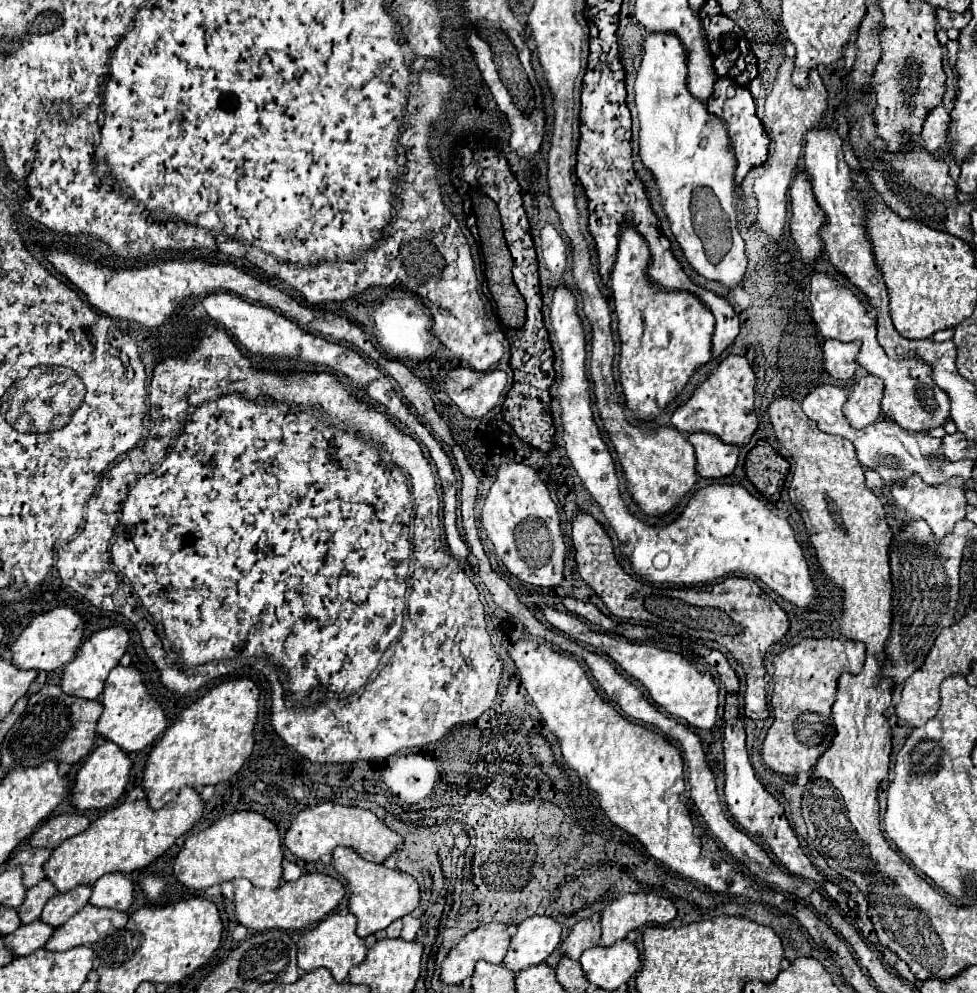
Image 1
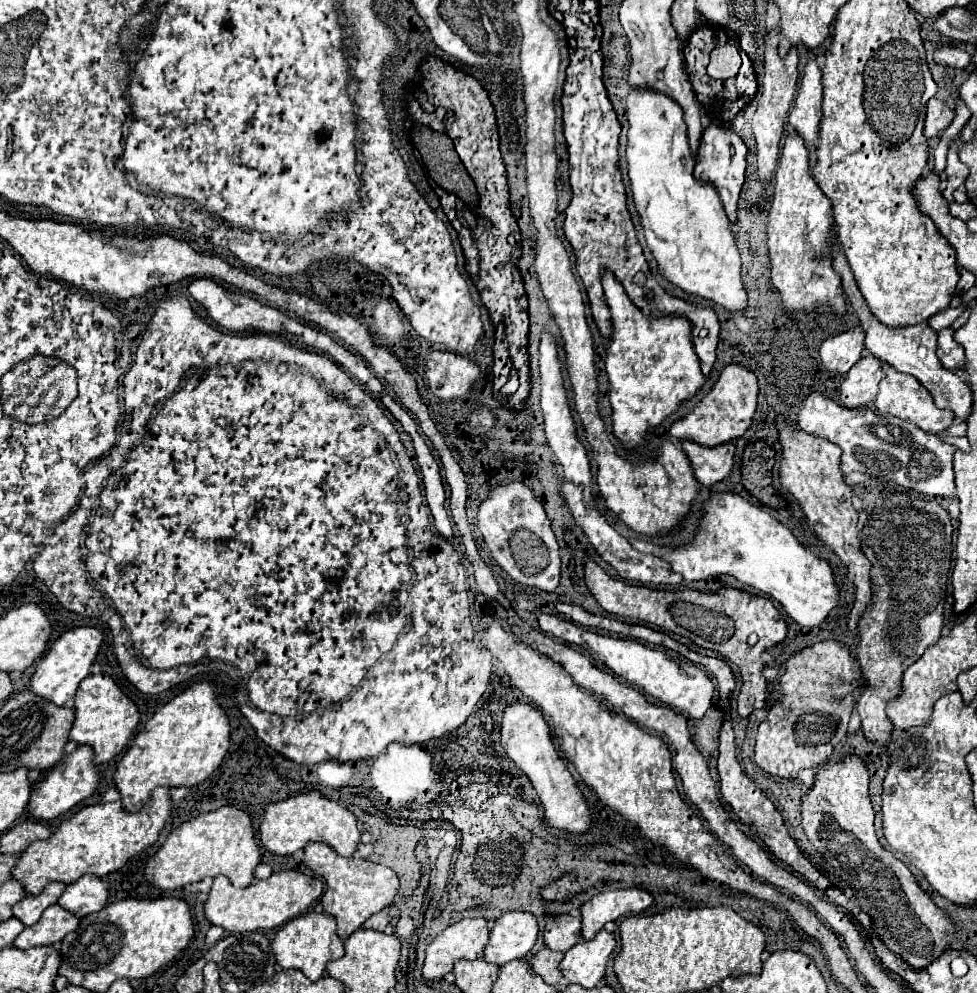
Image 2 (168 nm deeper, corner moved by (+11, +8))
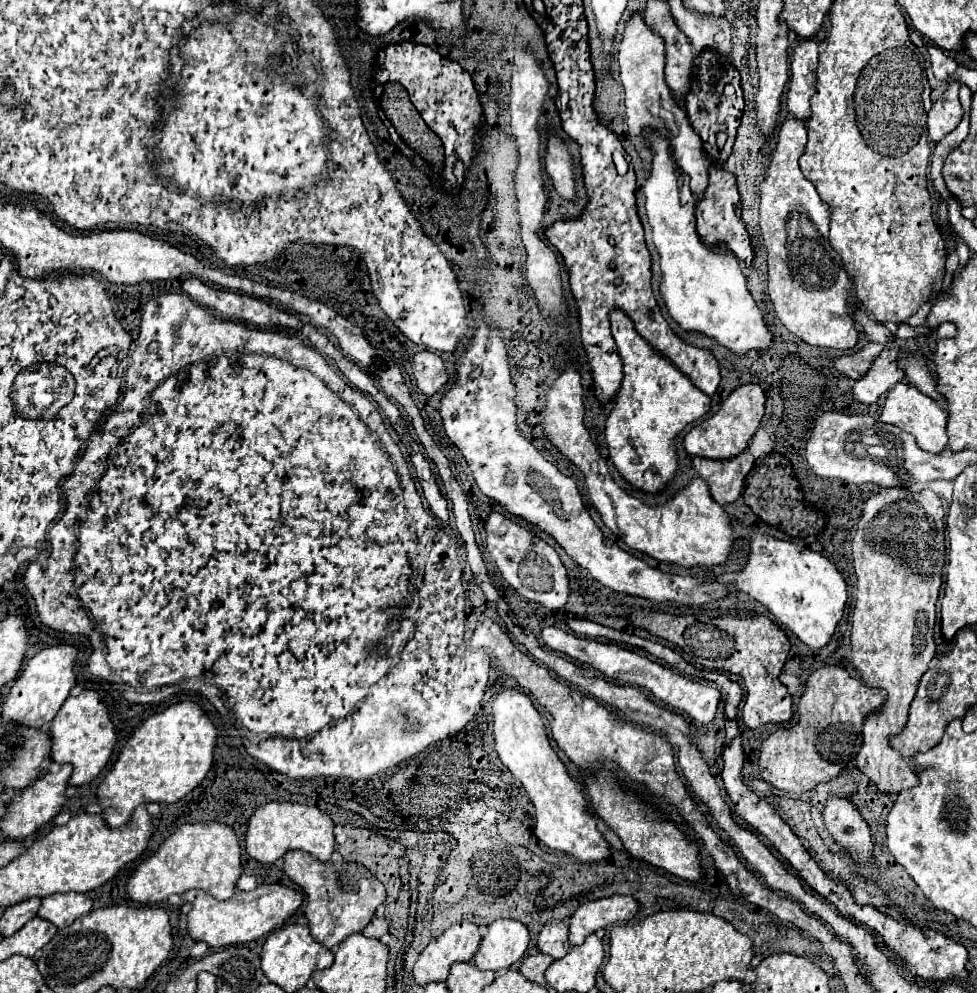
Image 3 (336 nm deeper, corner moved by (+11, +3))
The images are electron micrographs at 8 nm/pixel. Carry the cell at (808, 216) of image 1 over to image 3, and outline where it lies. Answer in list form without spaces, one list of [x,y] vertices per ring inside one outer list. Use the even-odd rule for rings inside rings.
[[[789,117],[779,129],[767,177],[759,185],[759,225],[769,255],[767,293],[777,317],[793,335],[809,345],[845,351],[857,343],[857,331],[847,309],[847,303],[851,299],[855,301],[851,295],[853,283],[827,239],[831,209],[799,169],[799,157],[805,151],[805,143],[805,123]]]

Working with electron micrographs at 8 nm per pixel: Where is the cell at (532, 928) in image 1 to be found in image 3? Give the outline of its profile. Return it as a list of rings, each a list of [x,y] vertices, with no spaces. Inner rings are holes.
[[[495,919],[487,927],[481,947],[475,953],[475,965],[483,971],[509,969],[525,955],[529,941],[531,941],[529,929],[521,921]]]

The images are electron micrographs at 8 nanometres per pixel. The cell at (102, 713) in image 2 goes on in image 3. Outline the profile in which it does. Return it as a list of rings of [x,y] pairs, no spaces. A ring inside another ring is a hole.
[[[85,689],[75,697],[69,697],[65,705],[59,709],[57,717],[51,721],[49,733],[53,737],[53,747],[51,747],[51,759],[57,763],[71,763],[73,765],[73,775],[71,775],[71,785],[85,785],[93,781],[107,765],[107,761],[113,755],[113,749],[117,745],[117,731],[111,721],[107,703],[103,697],[93,691]]]

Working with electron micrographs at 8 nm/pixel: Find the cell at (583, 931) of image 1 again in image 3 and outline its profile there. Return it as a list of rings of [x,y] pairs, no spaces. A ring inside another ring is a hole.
[[[551,921],[543,925],[539,937],[537,937],[537,947],[541,953],[561,959],[567,955],[571,943],[569,943],[569,925],[565,921]]]

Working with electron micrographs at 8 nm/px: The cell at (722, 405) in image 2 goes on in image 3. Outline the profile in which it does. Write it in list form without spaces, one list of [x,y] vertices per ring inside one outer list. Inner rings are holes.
[[[745,383],[739,385],[727,399],[723,399],[719,411],[705,421],[697,423],[685,437],[683,445],[691,455],[707,457],[707,459],[729,459],[735,457],[737,453],[745,451],[749,439],[753,437],[755,429],[759,427],[759,421],[763,417],[765,409],[765,395],[763,389],[755,383]]]

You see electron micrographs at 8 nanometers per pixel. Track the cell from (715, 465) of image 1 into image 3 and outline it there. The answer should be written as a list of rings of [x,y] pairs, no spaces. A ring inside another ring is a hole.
[[[739,453],[733,459],[701,459],[693,457],[693,467],[709,485],[711,497],[719,503],[735,501],[745,485],[747,473],[753,469],[755,459],[749,453]]]

